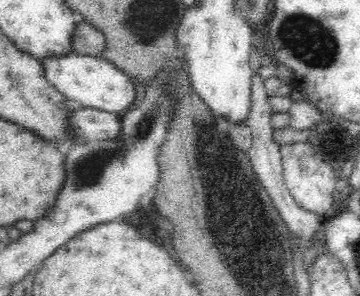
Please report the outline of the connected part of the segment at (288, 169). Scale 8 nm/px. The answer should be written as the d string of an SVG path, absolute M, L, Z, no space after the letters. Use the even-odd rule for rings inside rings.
M308 141L293 142L290 144L283 143L279 147L282 155L282 168L284 171L284 183L288 192L293 199L304 210L318 213L319 215L327 215L333 207L333 192L335 190L336 179L335 171L331 169L329 161L326 162L315 147L311 147ZM309 143L309 145L307 145Z

